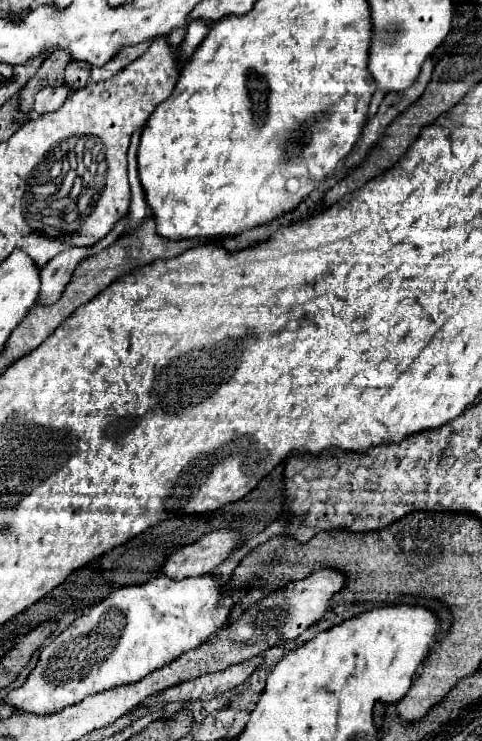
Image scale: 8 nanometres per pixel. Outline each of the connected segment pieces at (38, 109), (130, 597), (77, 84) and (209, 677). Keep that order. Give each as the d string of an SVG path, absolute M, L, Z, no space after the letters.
M63 85L59 87L45 87L35 95L35 105L33 105L33 113L43 115L43 113L51 113L61 109L61 105L65 103L69 95L69 89L65 89Z
M211 573L179 581L161 575L143 585L121 587L51 641L41 651L39 663L27 681L11 689L5 703L15 705L17 711L53 713L91 693L135 683L147 673L169 665L181 653L201 647L227 623L233 605L243 595L245 587L225 591L221 577Z
M71 61L65 67L65 85L71 91L77 91L77 89L85 87L89 83L89 69L91 69L91 65L85 65L85 63L79 63L79 61Z
M251 657L249 661L245 663L239 663L235 667L227 667L223 671L217 671L217 673L207 673L207 675L201 675L197 679L191 679L191 681L185 681L177 687L171 687L167 689L165 693L159 693L159 695L153 695L149 699L145 699L145 705L155 705L159 699L163 701L181 701L181 699L213 699L215 695L221 695L237 685L241 685L259 665L263 665L261 661L263 657Z

